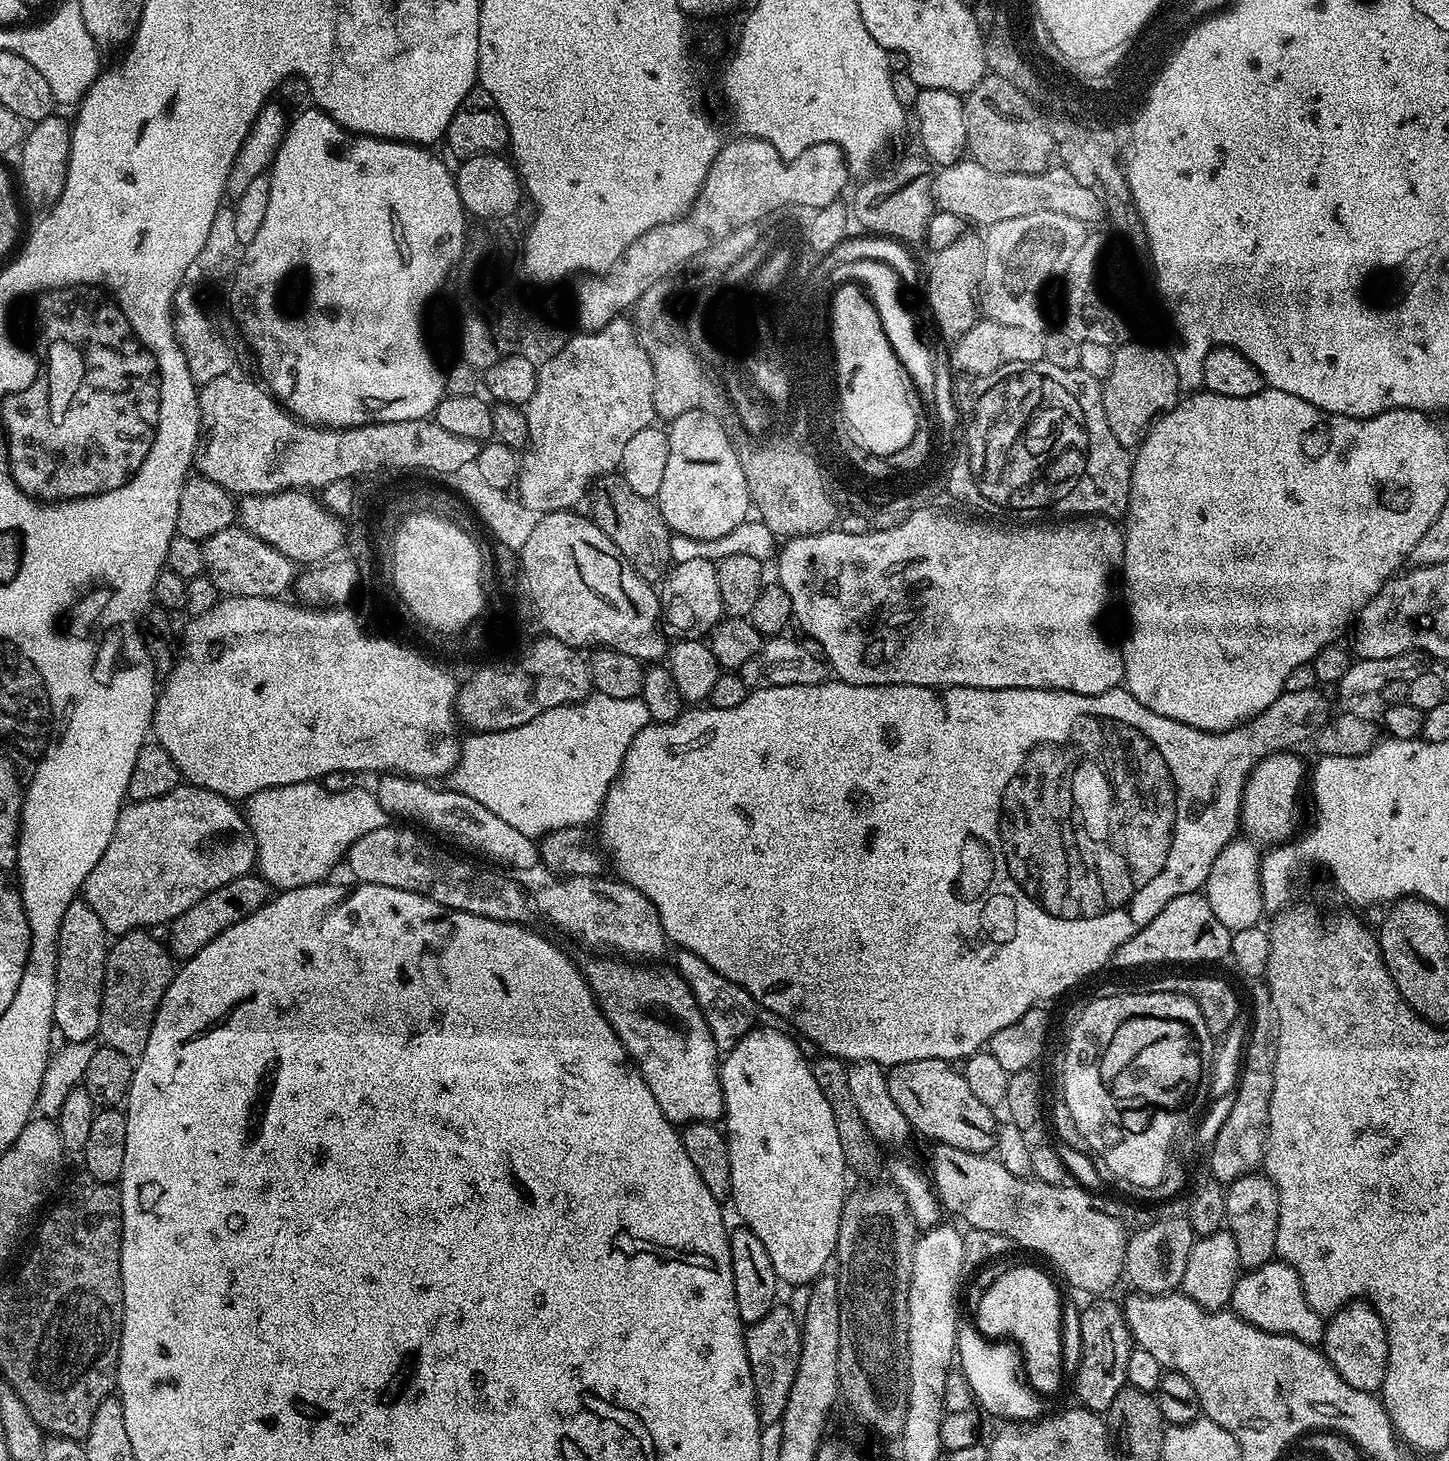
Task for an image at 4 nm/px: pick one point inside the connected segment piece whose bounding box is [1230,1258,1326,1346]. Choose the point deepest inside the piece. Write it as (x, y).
(1270, 1296)

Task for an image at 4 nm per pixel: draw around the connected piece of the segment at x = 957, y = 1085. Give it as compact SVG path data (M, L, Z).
M915 1060L914 1062L902 1062L891 1065L887 1069L888 1085L890 1086L890 1098L898 1102L898 1110L906 1114L909 1125L916 1128L924 1136L929 1136L929 1141L945 1144L946 1146L958 1146L958 1150L967 1152L991 1153L996 1146L996 1133L998 1120L995 1120L993 1109L987 1108L974 1093L970 1086L966 1086L966 1078L962 1074L956 1074L946 1060Z

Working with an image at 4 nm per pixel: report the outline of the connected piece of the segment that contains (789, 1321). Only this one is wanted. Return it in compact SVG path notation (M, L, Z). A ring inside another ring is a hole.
M773 1306L766 1318L747 1325L744 1345L750 1362L750 1374L756 1395L756 1413L761 1425L778 1423L784 1417L786 1402L790 1398L790 1386L794 1386L794 1374L800 1357L801 1321L788 1308Z

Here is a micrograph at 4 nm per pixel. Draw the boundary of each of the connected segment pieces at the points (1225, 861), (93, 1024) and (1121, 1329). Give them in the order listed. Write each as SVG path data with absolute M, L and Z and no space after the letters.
M1292 750L1271 752L1256 763L1240 799L1239 820L1242 832L1244 830L1253 841L1233 838L1218 858L1214 858L1214 866L1210 866L1210 874L1204 883L1202 891L1210 902L1210 910L1214 910L1218 922L1231 933L1259 925L1260 916L1265 915L1264 895L1260 889L1262 848L1256 844L1275 846L1293 835L1292 827L1300 812L1300 791L1306 788L1306 768L1304 772L1303 762L1294 753Z
M77 898L66 906L66 914L62 914L62 922L56 939L56 989L54 990L54 1010L52 1022L57 1033L65 1037L67 1043L77 1044L92 1040L100 1030L102 1014L102 994L104 993L104 971L110 947L109 933L104 931L102 918L94 912L82 898Z
M1096 1298L1080 1316L1080 1365L1076 1368L1076 1396L1089 1412L1107 1413L1110 1402L1126 1386L1126 1362L1134 1347L1124 1309L1108 1298Z

